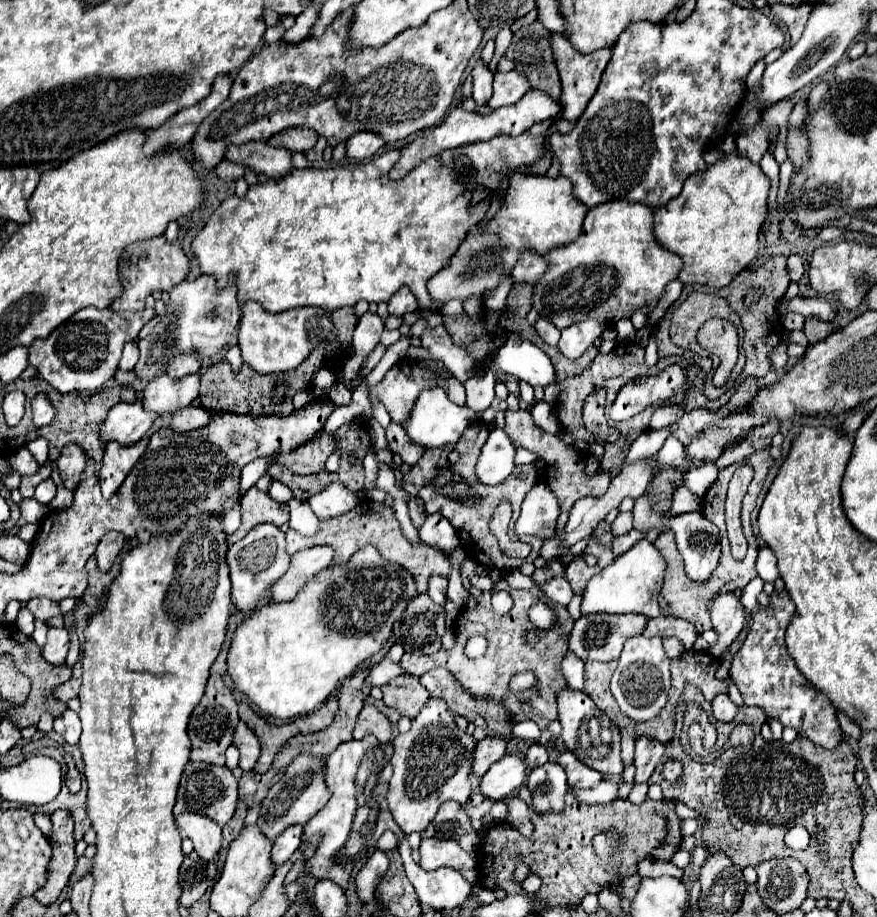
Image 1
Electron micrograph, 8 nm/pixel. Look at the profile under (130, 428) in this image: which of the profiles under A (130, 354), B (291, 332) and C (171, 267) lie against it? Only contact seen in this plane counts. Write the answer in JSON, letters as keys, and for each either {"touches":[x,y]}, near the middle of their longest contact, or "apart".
{"A":"apart","B":"apart","C":"apart"}

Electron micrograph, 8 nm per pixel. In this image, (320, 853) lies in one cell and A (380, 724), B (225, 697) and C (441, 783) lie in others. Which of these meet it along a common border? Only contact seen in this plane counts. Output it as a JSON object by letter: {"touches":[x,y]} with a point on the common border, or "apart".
{"A":{"touches":[374,736]},"B":"apart","C":{"touches":[388,789]}}

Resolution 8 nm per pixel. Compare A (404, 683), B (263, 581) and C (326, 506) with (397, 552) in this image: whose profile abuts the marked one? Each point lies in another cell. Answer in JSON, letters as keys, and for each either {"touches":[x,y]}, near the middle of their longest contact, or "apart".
{"A":"apart","B":{"touches":[285,544]},"C":{"touches":[344,513]}}

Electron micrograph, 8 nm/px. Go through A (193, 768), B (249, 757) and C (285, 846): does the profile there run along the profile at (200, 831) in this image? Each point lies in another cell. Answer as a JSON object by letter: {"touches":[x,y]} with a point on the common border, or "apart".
{"A":{"touches":[201,814]},"B":"apart","C":"apart"}

